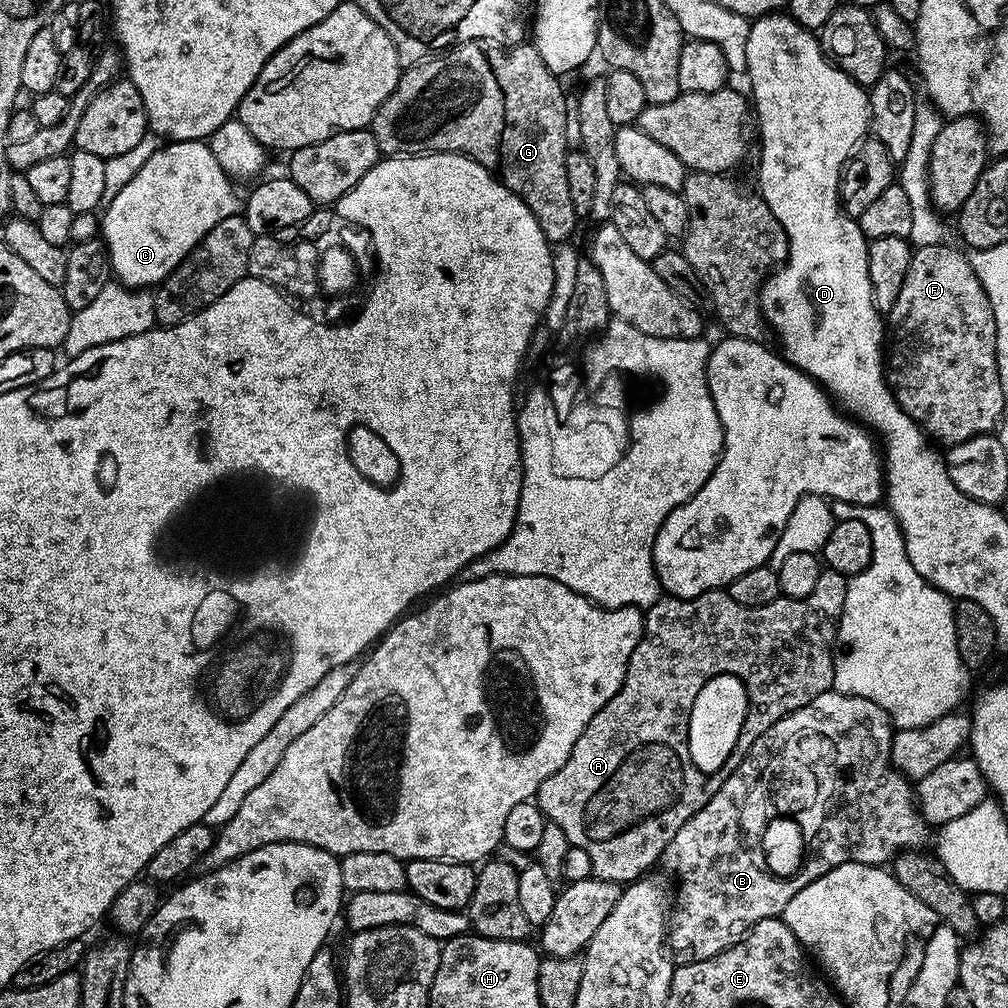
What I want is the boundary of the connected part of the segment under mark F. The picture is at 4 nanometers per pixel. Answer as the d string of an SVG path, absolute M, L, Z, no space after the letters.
M947 242L919 245L913 251L912 261L906 270L906 282L902 282L902 290L898 293L898 302L894 302L894 306L886 314L886 332L890 337L890 343L886 348L888 386L896 395L896 401L902 406L902 410L906 410L906 414L910 414L910 418L914 418L933 441L941 440L944 446L951 446L958 442L966 442L975 436L991 433L997 427L998 421L1001 419L999 416L1004 412L1006 393L1002 390L1000 371L996 361L996 319L990 298L986 294L982 282L978 282L972 269L972 261L967 255L963 256L958 249L951 248Z

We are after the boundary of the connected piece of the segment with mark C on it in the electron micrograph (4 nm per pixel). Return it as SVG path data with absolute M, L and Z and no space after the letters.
M173 140L165 143L154 154L150 154L146 166L142 166L142 170L138 170L138 174L134 174L134 178L130 178L130 182L126 182L126 186L122 186L122 190L118 190L115 197L107 201L102 212L102 241L108 250L111 271L115 279L129 290L152 290L160 285L188 257L190 250L194 250L194 246L198 246L198 242L202 242L202 238L206 238L206 234L210 234L210 230L218 226L218 222L237 215L242 200L241 197L236 197L232 184L234 184L233 177L222 170L218 158L214 158L211 147L203 140Z

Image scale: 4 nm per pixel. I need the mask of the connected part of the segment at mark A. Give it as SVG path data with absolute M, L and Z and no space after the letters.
M824 570L821 571L818 578L818 586L814 586L814 590L806 598L790 598L781 594L778 599L766 606L747 608L746 606L738 606L738 602L734 602L734 598L730 598L727 590L717 590L703 592L694 598L686 598L685 600L681 600L679 596L665 595L644 612L644 633L638 642L638 646L634 646L634 654L630 654L628 669L618 694L614 694L614 698L610 698L610 702L606 702L606 706L602 706L602 710L598 710L598 714L594 714L594 718L590 718L590 722L586 726L586 730L582 730L578 742L574 742L574 750L570 750L570 758L566 758L562 767L554 774L550 774L550 778L546 778L546 782L542 782L542 786L536 791L534 797L535 803L539 804L545 817L551 823L562 826L562 834L566 834L569 845L578 850L586 850L586 854L590 857L592 876L595 879L609 880L621 886L627 885L633 880L641 879L651 869L648 867L655 860L657 863L663 857L666 846L674 838L674 834L678 834L678 830L682 830L682 826L686 826L686 822L690 818L694 818L694 814L698 814L698 810L702 810L702 806L706 806L706 802L710 802L712 795L722 786L722 782L702 780L698 776L700 768L696 766L696 758L692 754L692 718L694 718L694 708L696 708L696 702L698 702L696 696L708 680L714 678L714 682L716 682L720 678L734 678L748 696L750 718L748 718L748 722L746 720L740 722L738 732L742 732L742 744L736 744L738 748L736 748L730 764L726 766L726 772L729 774L734 774L736 767L746 758L750 746L754 746L754 742L758 738L762 738L762 734L766 734L766 730L770 730L770 726L774 726L774 722L778 722L786 714L806 706L811 700L818 698L818 694L827 692L832 688L832 679L834 678L832 658L836 644L836 633L840 627L840 615L846 602L848 582L849 577L842 575L841 572Z

